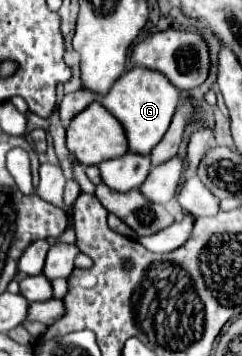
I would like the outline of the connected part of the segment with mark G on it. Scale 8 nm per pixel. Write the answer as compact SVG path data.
M132 68L114 82L108 94L102 96L100 104L122 122L128 136L130 152L150 154L150 150L166 134L172 116L176 112L178 100L180 100L180 90L164 74L150 68Z

